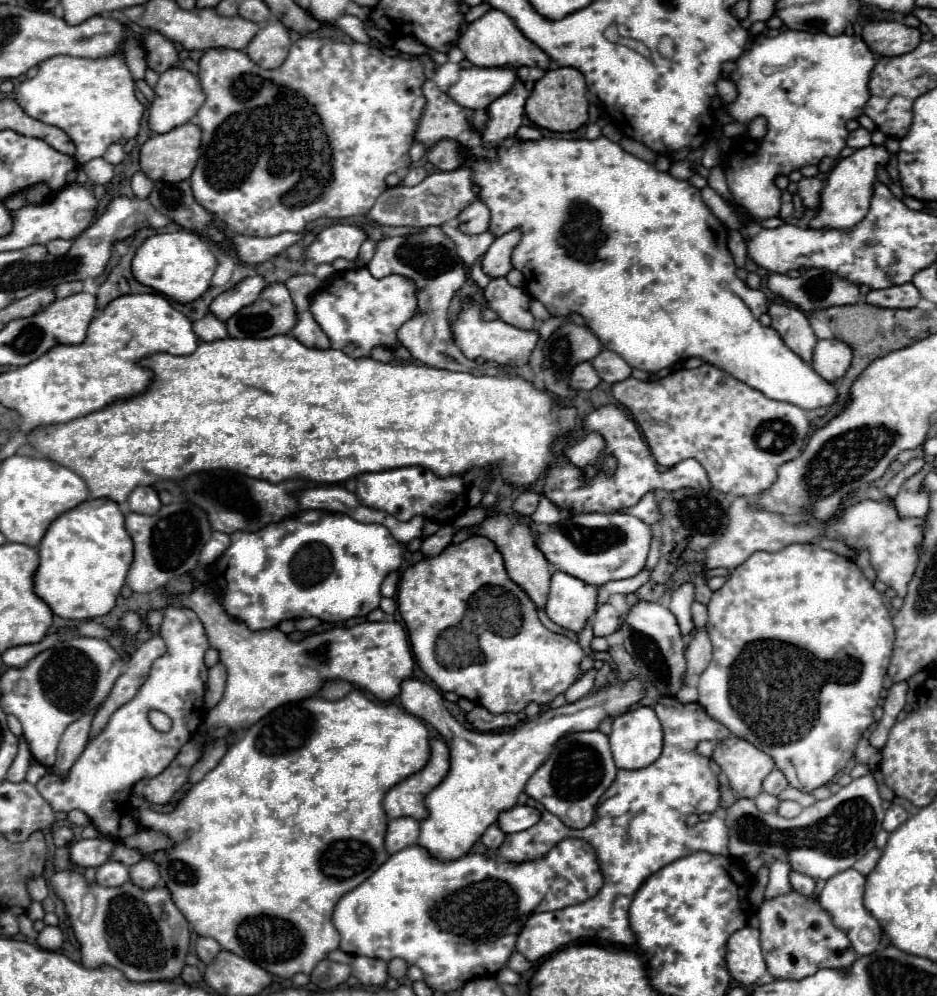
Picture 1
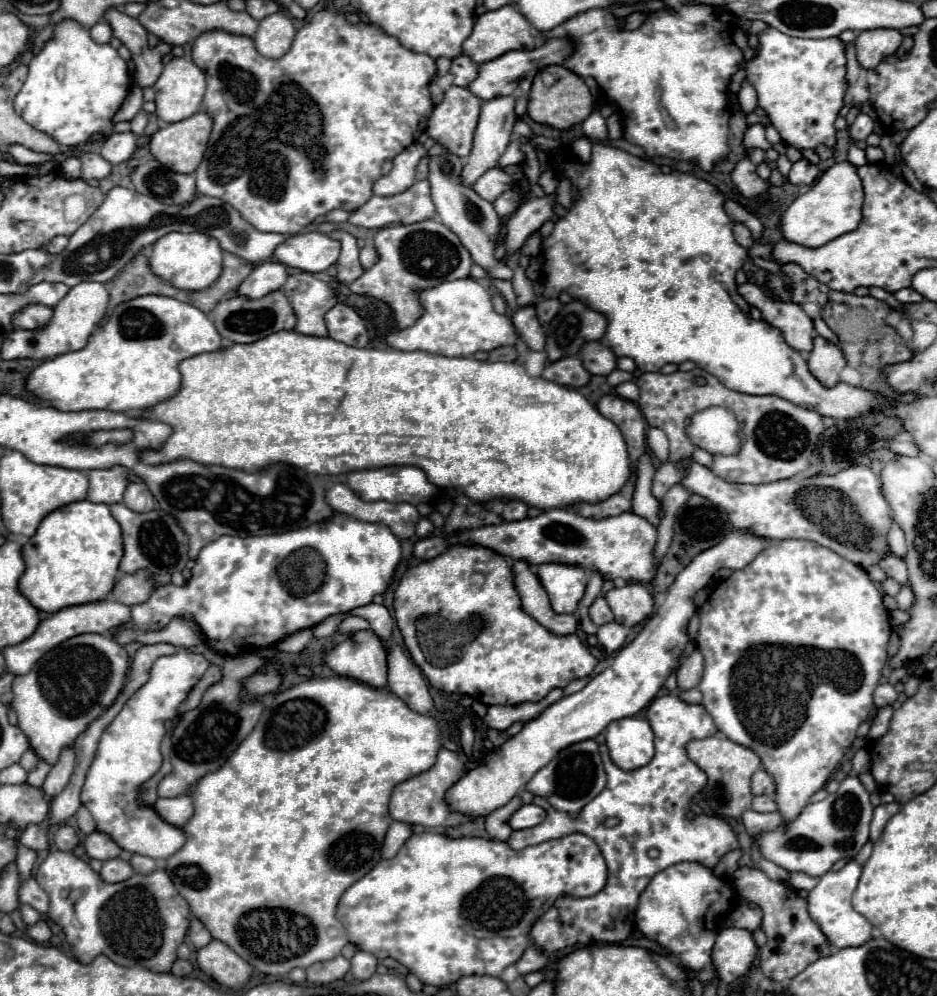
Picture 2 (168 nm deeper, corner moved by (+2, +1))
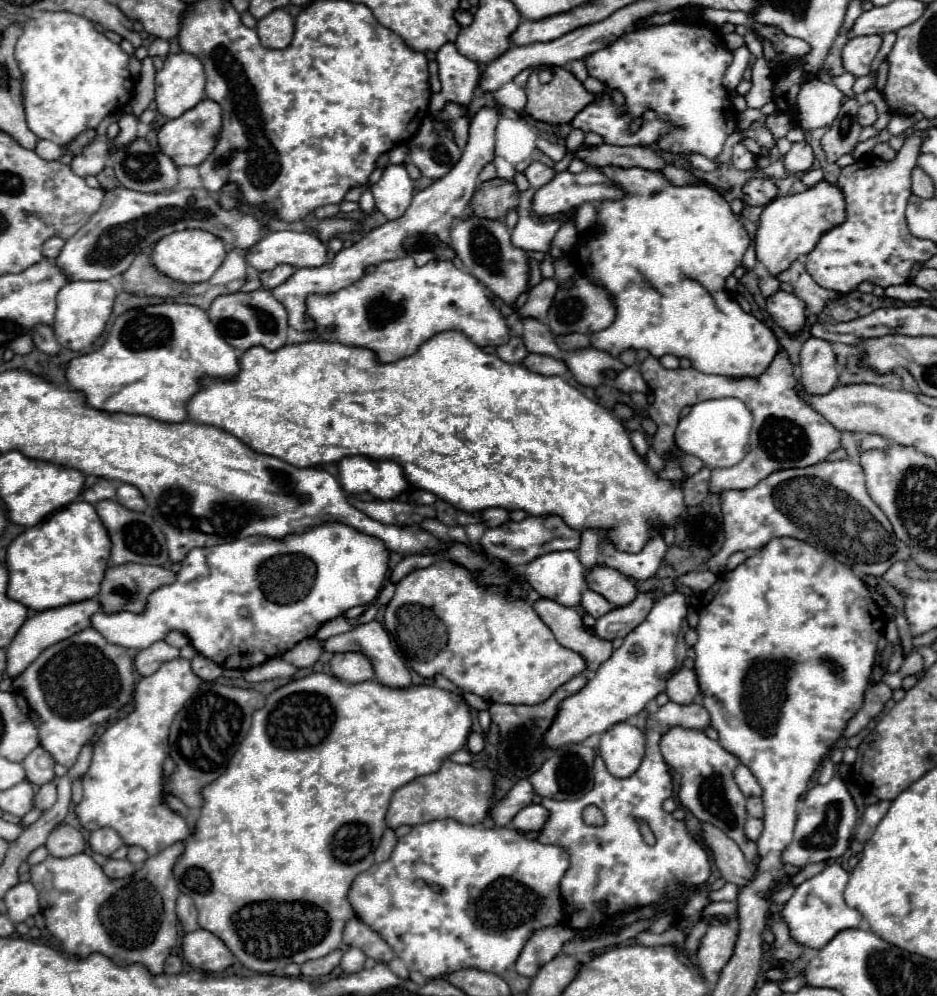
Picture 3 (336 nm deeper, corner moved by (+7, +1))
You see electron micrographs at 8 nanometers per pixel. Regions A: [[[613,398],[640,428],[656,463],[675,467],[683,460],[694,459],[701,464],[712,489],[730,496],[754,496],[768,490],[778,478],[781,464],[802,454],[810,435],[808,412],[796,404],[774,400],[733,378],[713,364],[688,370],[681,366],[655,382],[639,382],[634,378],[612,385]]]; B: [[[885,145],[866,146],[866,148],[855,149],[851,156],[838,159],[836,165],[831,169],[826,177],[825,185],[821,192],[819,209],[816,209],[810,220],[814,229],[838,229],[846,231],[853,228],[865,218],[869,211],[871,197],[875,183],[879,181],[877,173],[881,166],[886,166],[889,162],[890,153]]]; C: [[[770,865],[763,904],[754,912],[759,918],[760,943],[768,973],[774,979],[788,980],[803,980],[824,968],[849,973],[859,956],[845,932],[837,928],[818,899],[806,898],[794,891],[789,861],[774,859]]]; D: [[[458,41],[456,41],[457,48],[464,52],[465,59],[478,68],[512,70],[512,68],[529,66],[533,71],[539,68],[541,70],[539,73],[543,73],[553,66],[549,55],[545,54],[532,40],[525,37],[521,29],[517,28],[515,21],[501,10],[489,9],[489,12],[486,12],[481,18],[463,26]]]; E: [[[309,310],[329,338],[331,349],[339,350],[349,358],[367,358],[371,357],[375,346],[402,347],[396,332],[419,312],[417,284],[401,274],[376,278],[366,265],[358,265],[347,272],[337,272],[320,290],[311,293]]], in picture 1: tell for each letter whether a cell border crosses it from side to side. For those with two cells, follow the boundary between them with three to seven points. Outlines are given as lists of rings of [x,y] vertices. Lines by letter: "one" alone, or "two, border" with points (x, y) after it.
A: one
B: one
C: two, border (794, 891), (779, 895), (764, 900)
D: one
E: one

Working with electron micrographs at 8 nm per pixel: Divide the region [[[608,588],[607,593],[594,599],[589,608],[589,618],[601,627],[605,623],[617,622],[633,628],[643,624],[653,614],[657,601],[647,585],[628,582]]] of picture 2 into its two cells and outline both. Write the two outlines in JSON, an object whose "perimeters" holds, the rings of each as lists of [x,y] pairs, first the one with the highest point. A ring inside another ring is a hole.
{"perimeters":[[[[628,582],[608,588],[607,593],[603,594],[607,604],[613,610],[615,622],[633,628],[643,624],[653,614],[657,606],[657,601],[653,603],[655,595],[647,585],[638,582]]],[[[603,595],[594,599],[591,608],[589,608],[589,618],[598,628],[605,623],[615,622],[613,610],[609,607]]]]}

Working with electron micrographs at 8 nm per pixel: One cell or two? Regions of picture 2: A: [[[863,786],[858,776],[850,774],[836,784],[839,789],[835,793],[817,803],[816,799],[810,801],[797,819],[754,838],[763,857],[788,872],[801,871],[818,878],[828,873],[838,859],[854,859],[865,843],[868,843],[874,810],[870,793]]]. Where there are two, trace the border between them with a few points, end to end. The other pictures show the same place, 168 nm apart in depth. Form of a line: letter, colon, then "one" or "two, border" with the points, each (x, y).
A: one

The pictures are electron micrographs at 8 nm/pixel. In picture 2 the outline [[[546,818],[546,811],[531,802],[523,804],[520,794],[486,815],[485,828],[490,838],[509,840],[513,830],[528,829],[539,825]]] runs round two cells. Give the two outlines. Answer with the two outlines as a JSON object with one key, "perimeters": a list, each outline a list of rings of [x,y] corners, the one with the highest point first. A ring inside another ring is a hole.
{"perimeters":[[[[517,794],[509,803],[486,815],[485,828],[490,838],[506,841],[510,839],[511,833],[513,833],[513,828],[510,826],[510,817],[521,806],[523,806],[522,799],[520,794]]],[[[531,802],[531,804],[523,804],[514,815],[511,815],[510,826],[513,830],[528,829],[539,825],[545,818],[545,809]]]]}

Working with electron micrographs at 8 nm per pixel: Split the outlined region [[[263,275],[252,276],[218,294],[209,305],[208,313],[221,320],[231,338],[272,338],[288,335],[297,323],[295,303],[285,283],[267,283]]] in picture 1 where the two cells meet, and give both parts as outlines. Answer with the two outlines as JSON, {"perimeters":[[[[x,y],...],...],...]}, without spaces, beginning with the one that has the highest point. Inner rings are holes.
{"perimeters":[[[[263,275],[252,276],[238,282],[236,286],[218,294],[209,305],[208,313],[225,323],[237,312],[240,312],[245,306],[249,306],[268,283]]],[[[279,281],[275,284],[268,283],[257,300],[242,308],[224,324],[228,337],[231,338],[272,338],[272,336],[277,335],[288,335],[291,329],[294,329],[297,319],[296,306],[292,301],[290,292],[286,284]]]]}

